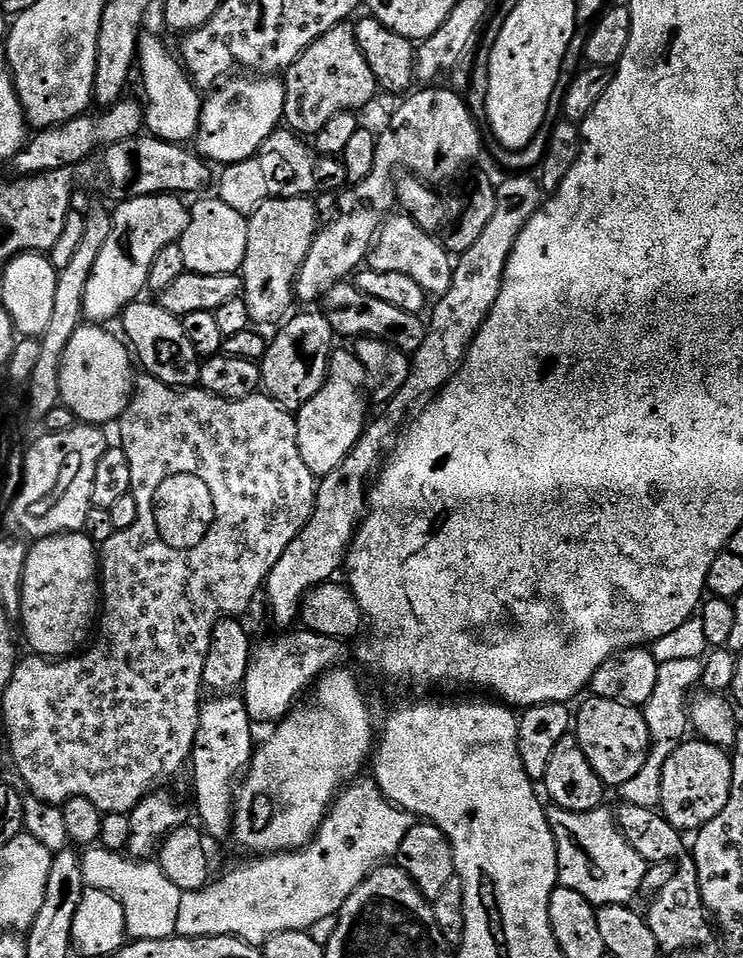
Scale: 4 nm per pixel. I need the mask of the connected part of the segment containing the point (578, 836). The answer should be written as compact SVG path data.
M552 806L547 809L547 813L548 825L554 834L554 842L558 850L559 883L563 887L578 890L578 894L582 894L582 898L589 900L593 906L631 905L632 899L641 895L642 878L646 874L649 863L637 851L637 845L620 833L615 811L611 807L608 809L608 806L601 806L589 812L567 812L564 808Z

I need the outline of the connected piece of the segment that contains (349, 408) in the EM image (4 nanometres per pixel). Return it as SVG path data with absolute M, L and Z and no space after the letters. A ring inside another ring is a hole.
M337 347L328 360L328 373L322 390L318 390L318 394L314 394L314 398L295 413L298 454L302 454L302 462L310 466L316 477L322 478L330 474L330 470L338 470L338 466L342 466L344 459L356 449L370 416L368 408L370 397L366 391L366 370L362 370L362 362L358 362L347 347Z

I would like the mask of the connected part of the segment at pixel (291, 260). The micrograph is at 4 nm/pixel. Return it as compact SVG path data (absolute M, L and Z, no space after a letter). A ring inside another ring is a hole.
M295 196L289 200L269 198L258 205L255 212L248 217L248 241L246 242L246 258L242 269L244 291L242 299L250 310L253 325L272 324L279 316L289 315L288 307L294 304L294 285L296 275L300 273L306 254L310 254L312 239L318 231L318 208L311 199Z

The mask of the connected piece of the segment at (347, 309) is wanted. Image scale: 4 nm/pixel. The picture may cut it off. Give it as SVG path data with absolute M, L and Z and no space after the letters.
M352 282L335 284L325 292L322 297L322 311L328 317L332 331L337 337L369 336L394 345L399 352L415 354L428 333L425 321L420 316L410 314L406 310L398 310L398 306L390 306L390 302L382 302L379 298L370 298L370 294L362 294L362 290L358 290Z

